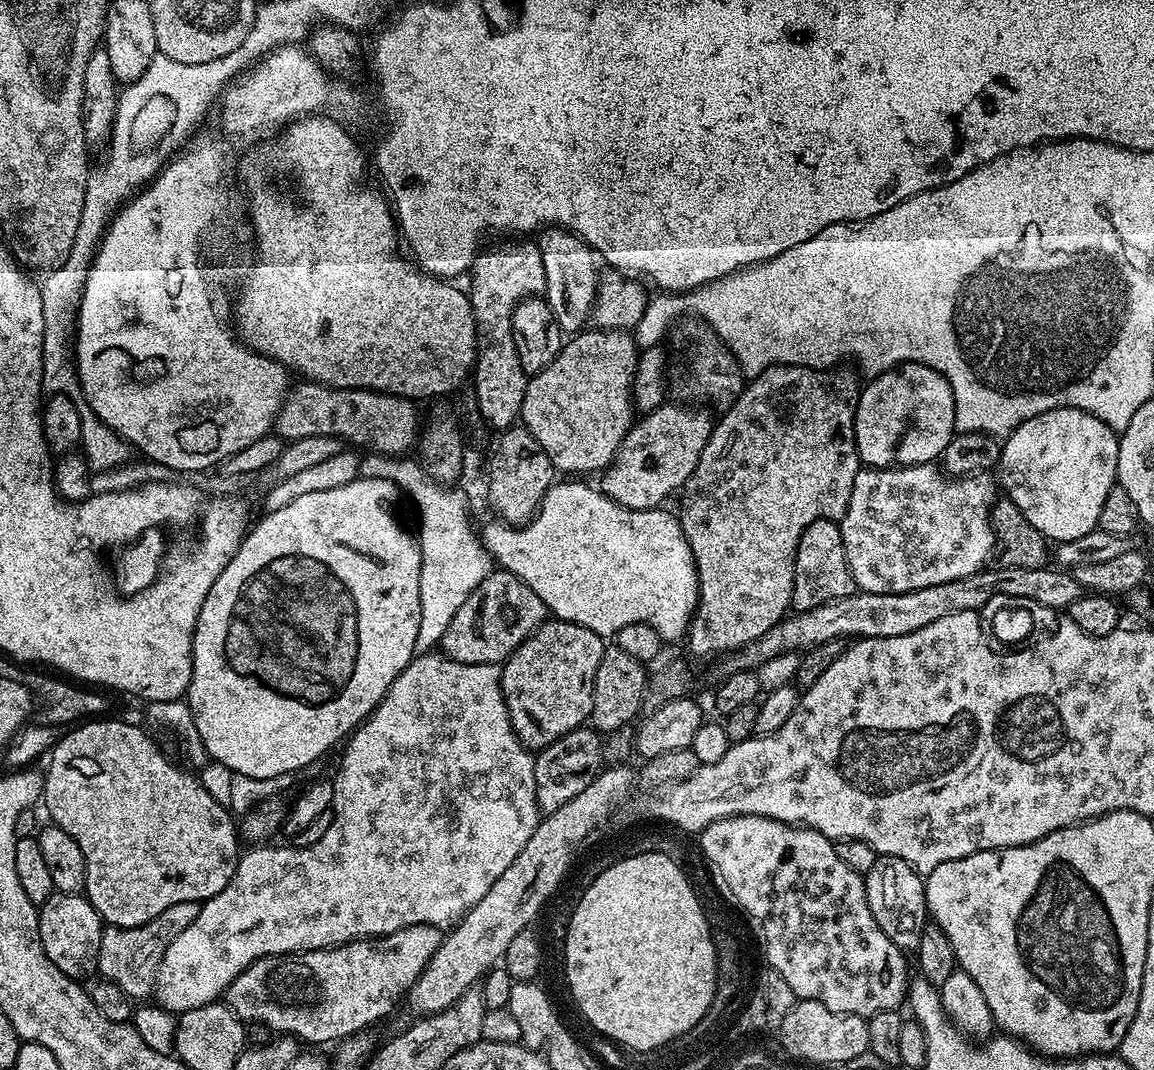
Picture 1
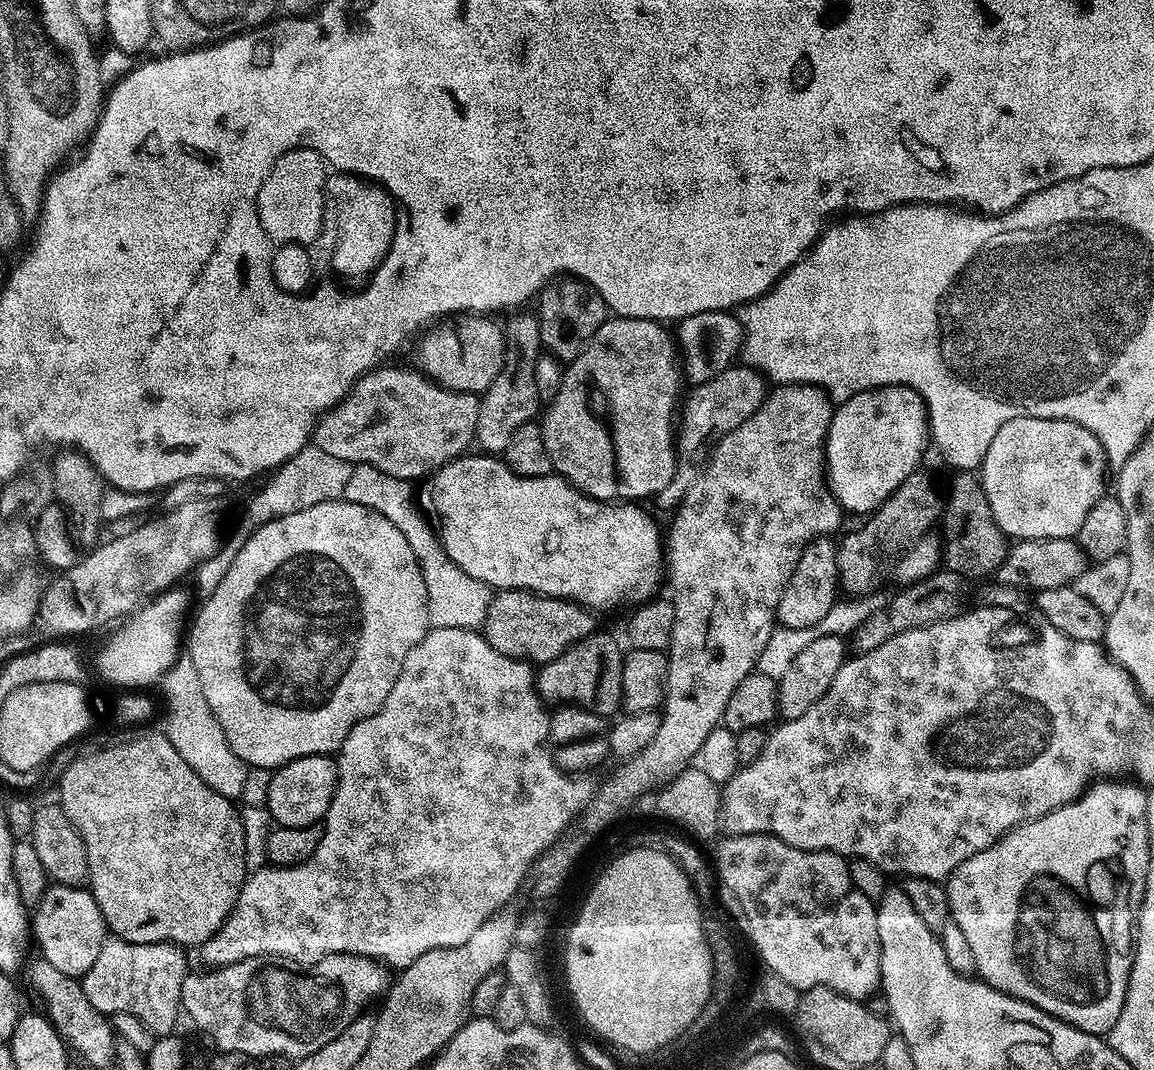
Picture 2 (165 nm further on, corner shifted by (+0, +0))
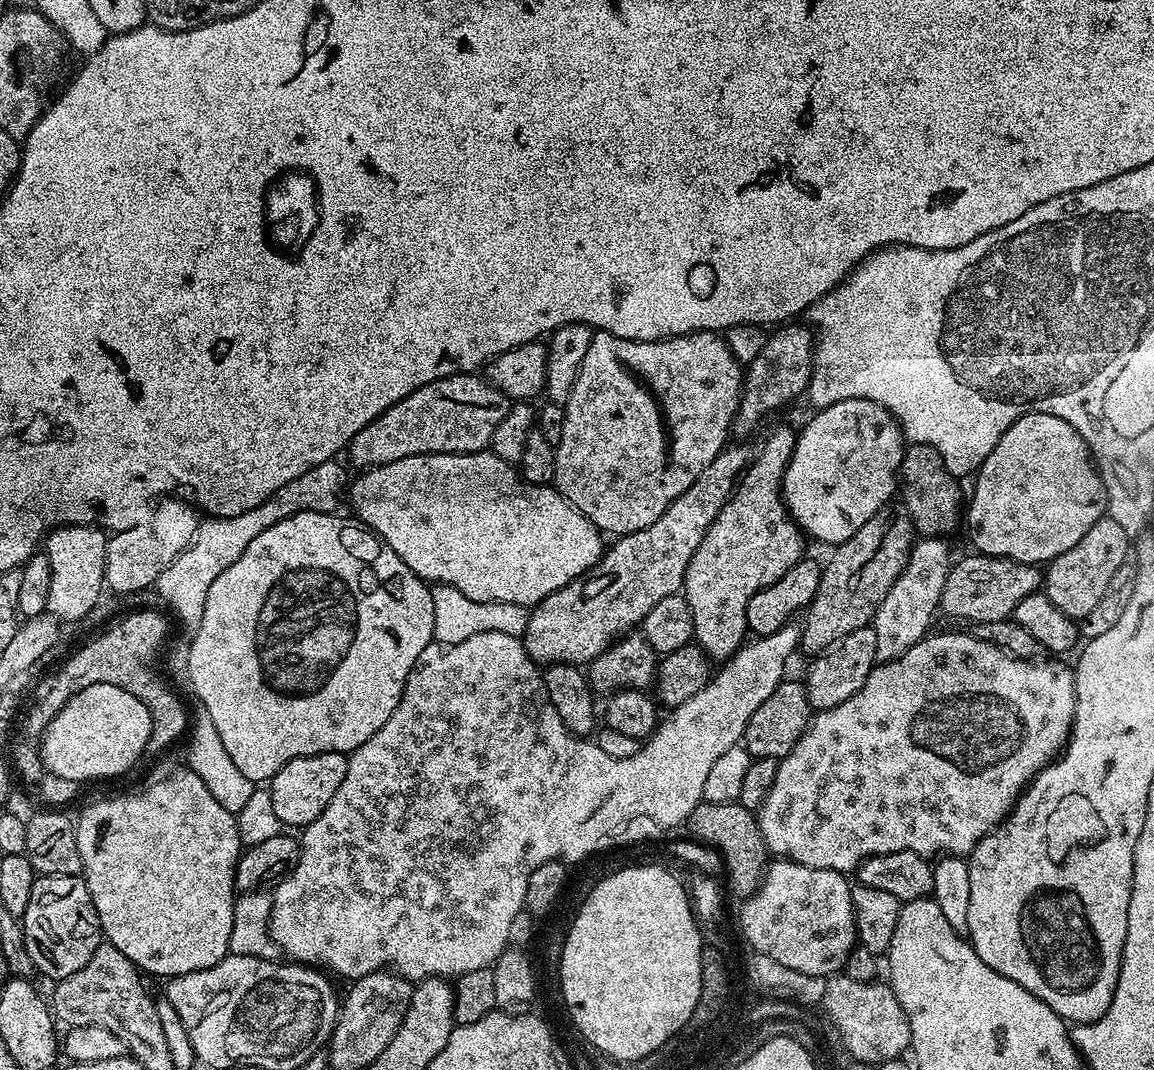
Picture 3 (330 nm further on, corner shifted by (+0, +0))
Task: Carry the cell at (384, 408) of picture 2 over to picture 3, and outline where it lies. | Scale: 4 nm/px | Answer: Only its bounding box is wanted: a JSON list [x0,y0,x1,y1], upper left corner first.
[346,374,510,470]

